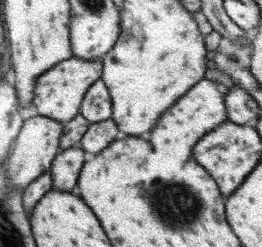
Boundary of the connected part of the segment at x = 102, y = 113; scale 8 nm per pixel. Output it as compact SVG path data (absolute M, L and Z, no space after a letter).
M96 80L84 93L79 114L89 123L94 123L110 118L111 110L110 94L104 84Z

